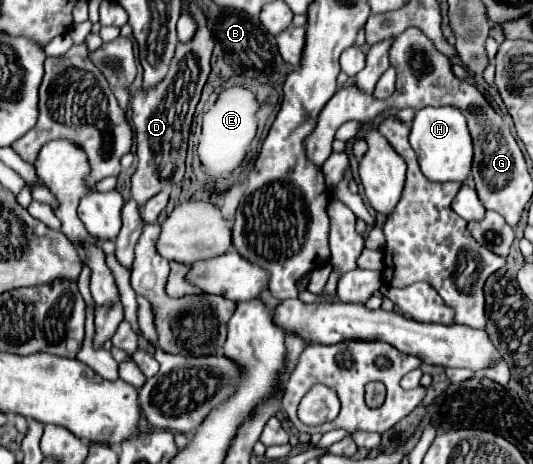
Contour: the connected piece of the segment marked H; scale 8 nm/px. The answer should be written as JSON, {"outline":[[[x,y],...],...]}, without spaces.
{"outline":[[[425,107],[415,113],[409,135],[411,147],[417,153],[421,171],[431,181],[463,183],[473,165],[473,139],[467,129],[467,119],[455,107]]]}

